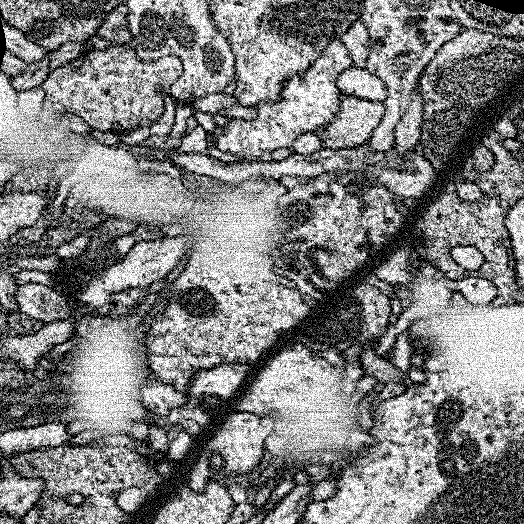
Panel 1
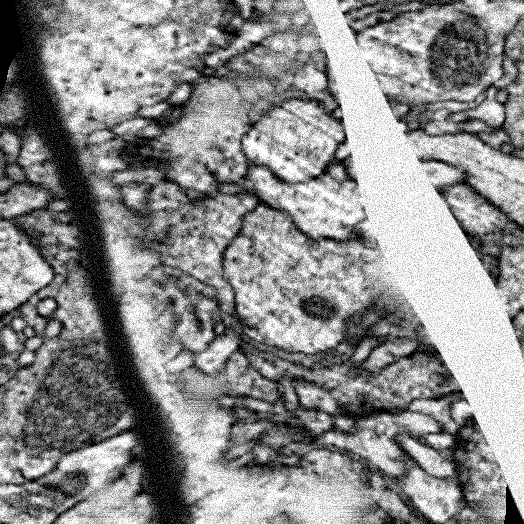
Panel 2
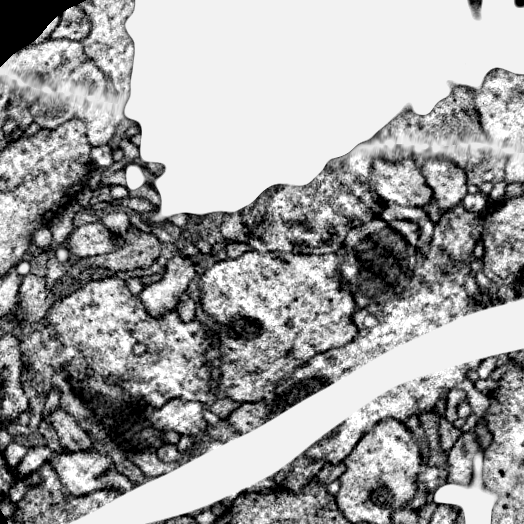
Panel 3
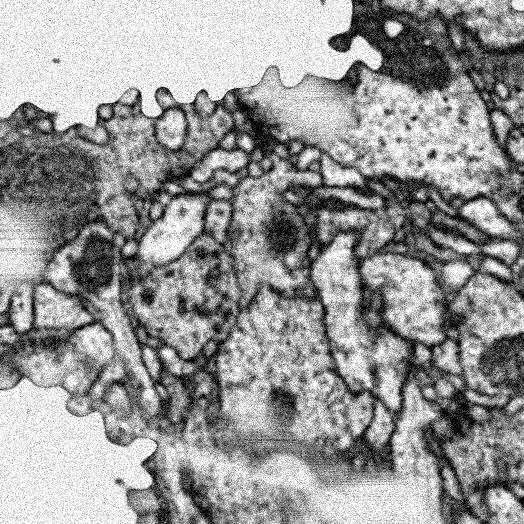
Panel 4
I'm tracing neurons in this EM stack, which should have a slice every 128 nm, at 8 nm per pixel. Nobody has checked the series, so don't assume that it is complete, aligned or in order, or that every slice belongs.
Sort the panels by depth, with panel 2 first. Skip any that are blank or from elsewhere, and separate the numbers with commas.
2, 4, 1, 3

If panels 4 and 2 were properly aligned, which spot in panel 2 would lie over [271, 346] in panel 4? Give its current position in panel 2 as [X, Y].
[257, 271]

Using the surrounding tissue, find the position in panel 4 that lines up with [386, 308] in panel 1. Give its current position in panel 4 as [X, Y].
[247, 179]

